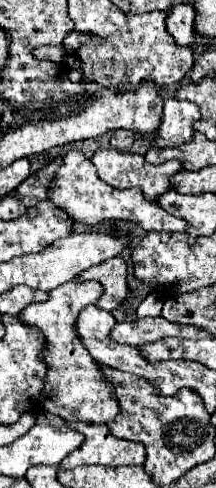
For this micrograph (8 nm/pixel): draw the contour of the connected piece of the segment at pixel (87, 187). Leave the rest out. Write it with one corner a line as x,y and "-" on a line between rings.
73,149
63,157
63,165
57,169
57,175
51,181
49,201
55,207
63,209
71,217
71,221
83,223
87,227
95,227
105,221
133,221
145,231
185,231
187,229
187,223
183,219
171,217
157,203
147,201
141,189
131,187
131,189
119,191
107,185
105,181
101,181
95,175
93,163
79,149

